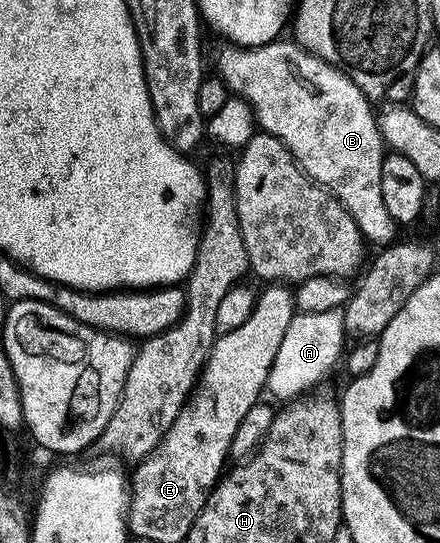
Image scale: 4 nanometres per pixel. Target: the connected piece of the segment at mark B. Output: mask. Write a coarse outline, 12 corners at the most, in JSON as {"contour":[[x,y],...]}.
{"contour":[[296,42],[226,45],[216,73],[346,206],[394,243],[375,108]]}

